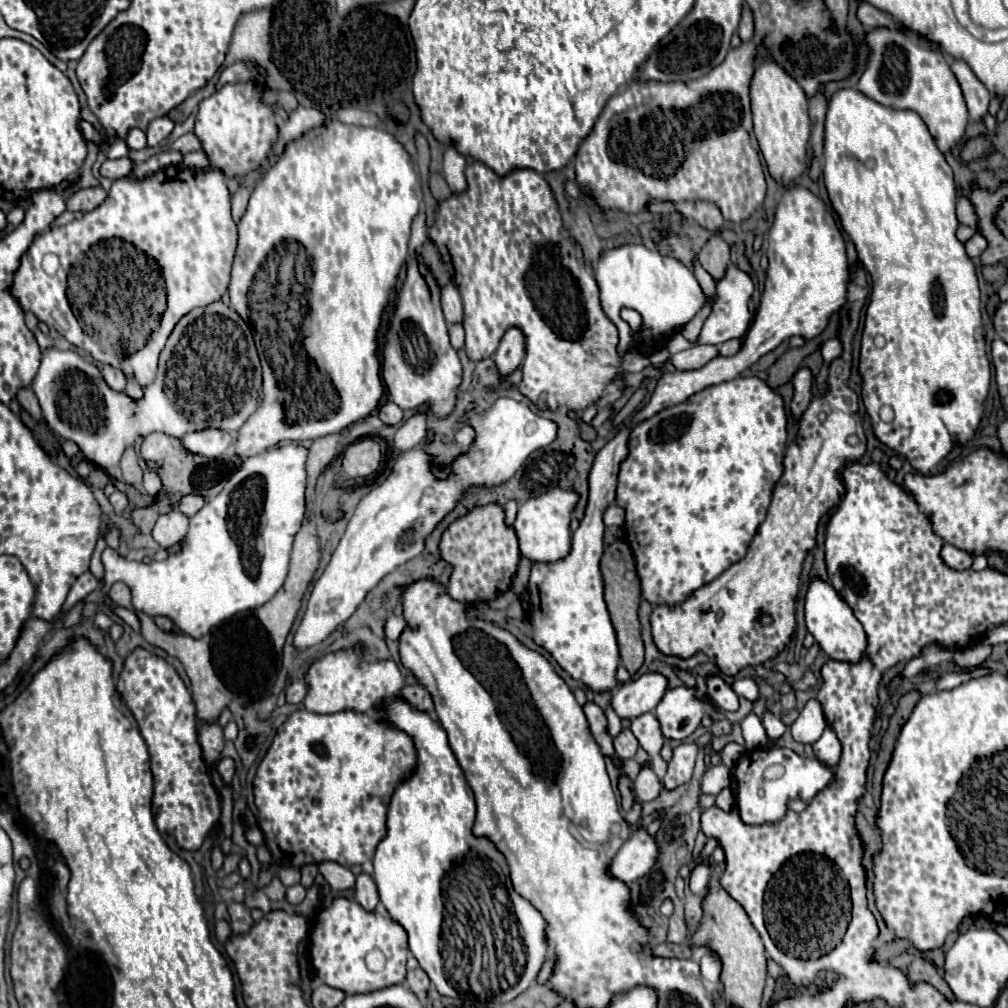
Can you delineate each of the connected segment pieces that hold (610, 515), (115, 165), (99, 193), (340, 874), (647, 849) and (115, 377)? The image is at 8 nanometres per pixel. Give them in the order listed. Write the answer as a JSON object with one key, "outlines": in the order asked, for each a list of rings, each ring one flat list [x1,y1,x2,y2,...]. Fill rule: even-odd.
{"outlines":[[[608,505,606,513,604,513,604,525,606,527,610,527,610,525,620,527,622,523,624,523,624,509,618,505]],[[122,157,122,159,116,159,116,161,106,159,102,163,102,167,100,167,100,175,102,177,108,177,112,181,122,179,122,177,128,177,130,171,132,171,132,161,128,157]],[[92,187,92,189,78,189,76,193,72,193,66,199,66,209,68,211,92,211,96,209,104,199,108,197,108,193,102,187]],[[322,861,318,865,318,871,322,873,322,877,330,883,330,887,334,891,344,891,344,889,350,889,354,887,354,873,346,867,342,867,340,863,334,863,334,861]],[[638,827,610,863,610,875,624,883,632,883,638,877,648,875,656,863,656,851,656,839,646,831,646,827]],[[102,365,102,373,104,373,104,379,106,383,114,389,114,391,124,391,126,387,126,377,120,369,112,367,112,365]]]}

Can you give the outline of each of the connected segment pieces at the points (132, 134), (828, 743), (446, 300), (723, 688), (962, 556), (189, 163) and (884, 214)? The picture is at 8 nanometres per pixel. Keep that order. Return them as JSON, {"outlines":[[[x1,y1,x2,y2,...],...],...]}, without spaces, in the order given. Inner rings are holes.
{"outlines":[[[130,129,126,145,128,145,128,149,144,149,146,147,146,133,142,129]],[[830,727,824,729,822,737,820,737,812,747,814,747,816,759,822,761,826,767,832,767,832,769,834,769,834,767,838,765,840,753,842,753,842,745,840,745,836,733,834,733]],[[448,283,446,287,442,287,442,309,444,309,446,323,460,323,464,317,462,299,454,283]],[[712,681,708,685,708,695,712,703,722,711,736,711,738,709,738,695,726,681]],[[944,543,942,551,940,551,940,557,944,559,944,563,948,563,948,567,952,567,952,569,956,569,956,571,970,569,970,565,972,565,972,561,974,561,970,553,960,551,960,549,956,549,954,545,948,545,948,543]],[[200,145,200,151,188,151,188,153,184,153,183,155,183,164,186,167,190,167,192,169,202,169,206,168,209,165,208,158,204,151,202,151,202,146]],[[842,89,832,95,828,113,826,113,826,133,824,133,824,183,830,195,830,201,840,215,840,223,844,231,850,235,850,239,856,245,858,251,858,261,864,265,864,269,872,275,872,293,870,293,870,303,866,309,866,321,864,321,864,331,862,331,862,343,860,343,860,365,858,373,862,377,862,401,864,407,870,415,872,421,872,431,880,443,886,447,894,449,896,453,904,455,910,465,922,473,922,475,940,475,944,473,946,465,962,453,965,445,969,442,977,429,984,411,984,403,988,397,990,389,990,361,986,357,986,343,984,343,984,327,982,327,982,317,980,317,980,289,978,289,978,277,976,277,976,265,972,259,966,255,964,245,956,239,956,229,958,229,958,219,956,219,956,185,954,185,954,175,950,165,946,163,944,155,936,147,932,135,928,133,926,123,922,117,914,111,896,111,888,109,866,95,862,95,856,89],[882,335,886,339,884,347,874,345,874,337],[944,391,948,395,948,403,936,401,936,395],[882,405,890,405,894,409,894,421,892,423,882,423,878,417,878,411]]]}

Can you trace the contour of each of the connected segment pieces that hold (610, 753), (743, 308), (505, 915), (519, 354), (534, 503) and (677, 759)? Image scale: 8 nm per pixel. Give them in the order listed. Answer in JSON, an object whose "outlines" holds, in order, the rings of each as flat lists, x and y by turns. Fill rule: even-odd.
{"outlines":[[[588,701,588,703,584,705,584,713,586,713,586,719,588,719,588,729,590,729,592,737,594,737,594,741,598,743,602,755,610,757,616,767,622,767,622,759,616,757,616,753,614,753,612,735,610,735,608,729,606,729,608,721,606,721,604,711,602,711,594,701]],[[728,265,724,277,716,281,716,291,718,291,716,301,712,305,708,319,702,325,702,331,698,335,696,345,702,345,702,343,720,345,722,341,728,341,728,339,740,339,746,335,746,331,750,327,752,315,748,311,748,301,750,301,750,295,754,291,754,283,750,281,750,277,744,271,740,271,736,265]],[[392,699,390,701,390,705,388,705,388,709,386,709,386,719,390,721,390,723,394,723,398,729,402,729,402,731,406,731,412,739,414,739,414,745,416,745,416,749,418,749,418,767,416,767,416,771,414,771,414,775,410,777,410,779,406,779,396,791,394,791,394,795,392,795,392,801,390,801,390,807,388,807,388,823,386,823,386,837,378,843,378,847,376,847,376,855,374,855,374,881,376,881,376,887,378,887,378,893,380,893,380,901,382,901,382,905,386,907,386,911,390,913,390,917,394,919,394,921,398,921,404,929,406,929,406,933,408,933,408,947,410,947,410,951,412,951,412,955,418,959,418,963,420,963,420,967,428,973,428,977,430,977,430,981,436,985,436,989,438,989,438,993,440,995,464,995,464,963,468,963,468,955,472,955,472,935,492,935,492,931,496,931,496,935,504,935,504,943,510,943,508,947,512,947,512,943,516,943,516,947,520,947,520,951,526,951,524,953,524,973,520,971,520,979,516,979,516,987,510,987,508,991,505,991,500,995,501,1002,509,1002,516,995,520,995,522,991,526,991,528,987,530,987,530,983,536,979,536,975,538,975,538,971,540,971,540,967,542,967,542,963,544,963,544,955,546,955,546,949,548,949,548,943,546,943,546,921,544,921,544,917,540,915,540,911,530,903,530,901,526,901,524,897,520,897,512,887,510,887,510,881,508,881,508,867,506,867,506,861,504,861,504,857,498,853,498,849,488,841,488,839,476,839,474,835,472,835,472,823,474,823,474,795,472,795,472,789,468,787,468,783,466,783,466,779,464,779,464,773,462,773,462,769,460,769,460,765,458,765,458,761,456,761,456,757,454,757,454,753,452,753,452,749,450,749,450,745,448,745,448,739,446,739,446,733,444,733,444,729,436,723,436,721,432,721,430,717,428,717,428,713,422,713,422,711,416,711,416,709,412,709,406,701,400,701,400,699],[488,897,488,901,492,901,492,909,488,909,488,905,486,905,486,899]],[[510,327,504,333,504,337,500,341,500,347,494,353,494,361,498,365,498,371,502,375,510,375,522,363,524,353,526,353,526,349,524,349,522,331,518,327]],[[552,489,522,503,518,507,518,515,514,521,520,553,534,563,536,561,548,563,566,557,570,551,570,519,576,503,578,503,578,495,566,489]],[[684,743,678,749,674,749,674,759,668,765,668,771,662,779,664,789,672,791,676,787,680,787,682,783,688,783,692,777,692,761,696,759,698,753,698,745,696,743]]]}

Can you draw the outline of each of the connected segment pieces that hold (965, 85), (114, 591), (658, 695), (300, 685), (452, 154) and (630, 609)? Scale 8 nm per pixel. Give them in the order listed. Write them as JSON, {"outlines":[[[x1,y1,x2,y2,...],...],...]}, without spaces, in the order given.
{"outlines":[[[946,55,946,59,948,59,950,69,952,69,952,73,956,75,958,83,962,87,962,93,964,93,964,99,966,99,966,105,968,105,970,119,972,121,980,121,988,113,988,103,990,103,988,89,980,83,980,79,976,79,976,75,968,67,968,63,958,61,958,59,952,59,950,55]],[[114,583,112,589,110,589,110,599,120,605,120,607,126,607,126,609,132,609,132,603,130,603,130,589,126,583]],[[644,673,636,681,624,683,612,695,612,707,622,719,634,719,654,711,668,689,668,679,660,673]],[[294,681,294,683,290,683,290,685,286,687,286,701,298,705,298,703,302,703,302,699,306,697,306,691,308,691,308,685,306,685,304,681]],[[448,145,444,153,444,179,454,193,464,193,468,187,464,177,464,167,466,167,464,157,452,145]],[[614,541,604,549,602,561,600,561,600,571,604,579,604,601,610,611,612,625,616,629,618,637,618,647,620,647,620,659,622,665,634,673,640,669,644,661,644,645,640,637,640,623,638,623,638,603,640,603,640,579,636,575,636,565,630,547,624,541]]]}

